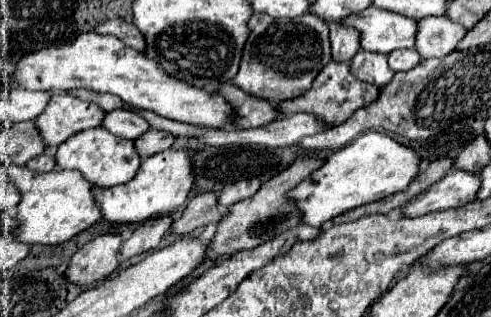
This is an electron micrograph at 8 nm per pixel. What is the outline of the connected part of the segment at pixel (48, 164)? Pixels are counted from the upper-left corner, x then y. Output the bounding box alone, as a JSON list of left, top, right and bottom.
[27,154,57,172]

